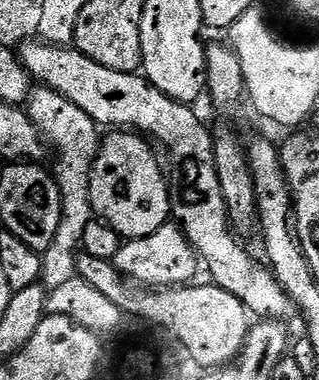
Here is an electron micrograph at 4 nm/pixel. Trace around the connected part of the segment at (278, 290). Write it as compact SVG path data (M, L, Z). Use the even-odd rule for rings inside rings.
M38 39L26 40L23 44L19 46L18 56L21 62L25 65L25 69L31 75L33 80L36 80L43 87L50 87L56 93L60 93L60 97L64 97L72 105L78 106L79 109L84 109L84 113L88 113L88 117L92 117L92 121L97 123L99 128L102 129L125 129L130 133L137 133L147 140L156 142L162 146L162 151L160 155L160 166L165 175L166 189L170 193L170 214L176 220L179 227L182 228L183 233L186 235L186 240L190 242L190 246L194 248L198 253L198 258L204 264L205 270L206 267L210 270L210 275L212 278L213 286L224 289L228 293L232 293L232 297L236 297L239 301L244 304L247 312L251 316L257 317L262 321L286 321L286 318L289 317L290 311L292 315L292 304L288 293L284 290L283 287L278 283L278 278L273 273L273 270L265 262L257 263L240 244L234 240L235 232L230 226L229 219L226 218L226 206L224 205L224 193L220 193L220 177L216 177L216 165L214 164L214 135L212 131L209 131L208 128L202 124L202 119L200 116L194 112L195 108L193 106L178 103L172 97L168 97L164 93L160 93L160 89L156 89L150 83L150 80L146 78L145 74L135 73L129 71L128 73L120 73L116 69L108 69L108 65L100 65L96 61L92 61L92 57L88 57L84 53L80 53L77 49L70 45L55 45Z

